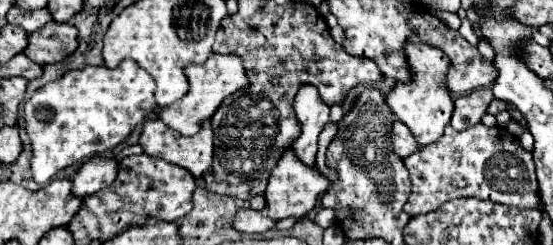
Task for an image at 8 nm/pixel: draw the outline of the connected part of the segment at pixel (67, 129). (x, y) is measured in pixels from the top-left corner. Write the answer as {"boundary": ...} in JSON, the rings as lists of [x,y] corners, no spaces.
{"boundary":[[[125,59],[115,69],[109,69],[105,65],[99,67],[87,65],[83,69],[73,69],[67,71],[61,79],[37,89],[25,103],[25,129],[33,145],[31,157],[33,179],[37,183],[49,183],[61,169],[85,161],[107,149],[113,149],[115,145],[125,141],[129,133],[135,129],[135,125],[141,123],[151,111],[155,111],[157,103],[153,93],[155,93],[153,77],[145,69],[141,69],[133,59]]]}

